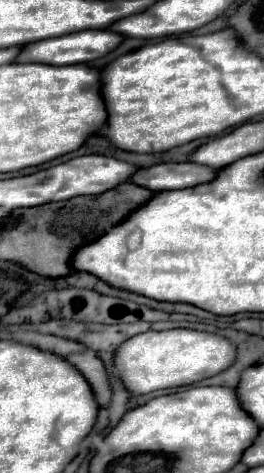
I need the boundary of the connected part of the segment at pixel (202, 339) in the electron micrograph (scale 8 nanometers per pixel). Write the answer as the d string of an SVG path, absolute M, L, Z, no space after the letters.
M170 329L170 331L148 331L130 337L114 351L114 367L122 385L136 395L146 395L158 389L184 387L208 379L234 363L236 347L218 335L192 331L192 329Z

